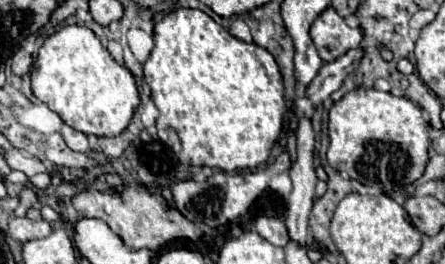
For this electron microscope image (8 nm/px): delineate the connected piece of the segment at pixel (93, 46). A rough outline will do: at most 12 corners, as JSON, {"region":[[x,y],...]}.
{"region":[[88,27],[44,41],[34,97],[84,135],[120,135],[134,75]]}

